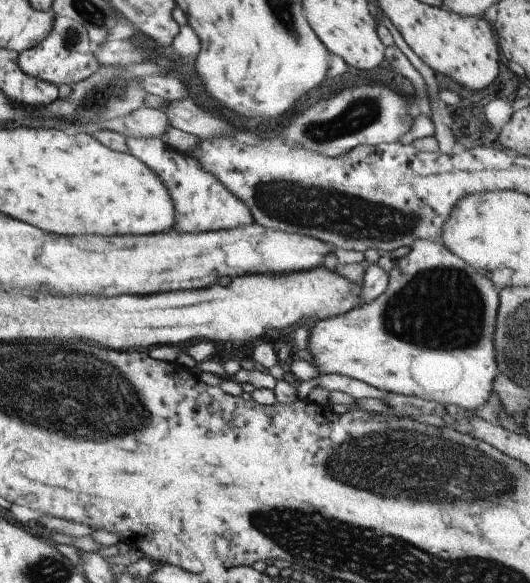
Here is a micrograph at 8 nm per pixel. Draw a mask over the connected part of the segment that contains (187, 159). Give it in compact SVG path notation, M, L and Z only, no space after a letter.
M125 138L127 154L136 157L147 169L150 169L165 185L169 199L174 209L173 230L182 234L198 234L201 232L216 232L230 230L236 227L248 226L255 223L249 208L242 199L230 194L224 185L211 173L202 168L202 165L189 153L181 153L170 148L159 138Z

